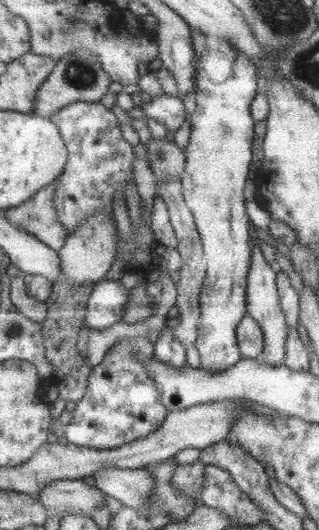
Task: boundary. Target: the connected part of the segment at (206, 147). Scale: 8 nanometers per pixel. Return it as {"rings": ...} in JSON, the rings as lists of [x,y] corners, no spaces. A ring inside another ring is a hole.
{"rings":[[[208,39],[208,54],[203,56],[200,60],[200,68],[199,68],[199,76],[198,76],[198,92],[196,92],[197,103],[199,109],[193,114],[190,115],[190,142],[185,148],[187,152],[187,167],[183,174],[183,194],[185,195],[186,203],[188,207],[191,208],[191,212],[193,213],[195,224],[200,234],[204,253],[207,259],[208,269],[207,269],[207,277],[204,281],[204,287],[202,287],[202,296],[201,296],[201,306],[202,306],[202,316],[199,323],[199,334],[197,342],[197,348],[200,356],[200,366],[202,368],[206,368],[206,370],[210,370],[210,372],[224,372],[224,370],[228,370],[230,366],[236,366],[240,360],[244,358],[242,355],[241,348],[239,347],[239,343],[237,340],[237,331],[239,325],[242,323],[242,320],[245,319],[245,316],[248,313],[248,287],[249,287],[249,271],[252,268],[253,263],[253,244],[254,241],[252,239],[252,224],[250,224],[250,216],[248,216],[248,212],[246,212],[246,186],[248,183],[248,176],[250,176],[250,166],[252,166],[252,162],[254,162],[254,126],[256,126],[257,120],[253,116],[253,102],[256,98],[256,95],[259,93],[261,89],[261,82],[258,78],[258,72],[256,72],[256,65],[254,65],[254,61],[246,55],[246,53],[240,51],[234,43],[230,43],[230,41],[226,41],[224,39]]]}

